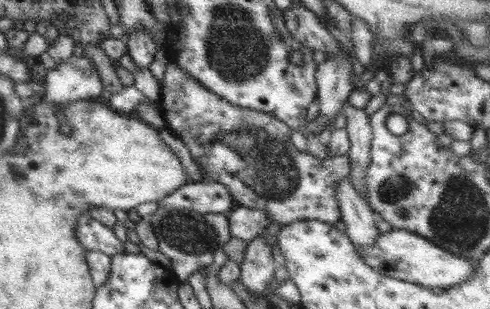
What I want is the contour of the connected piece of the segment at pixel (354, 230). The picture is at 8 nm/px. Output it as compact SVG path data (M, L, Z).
M349 176L343 177L335 193L340 207L340 221L346 225L346 234L355 245L372 245L381 234L376 226L378 219L351 184Z

